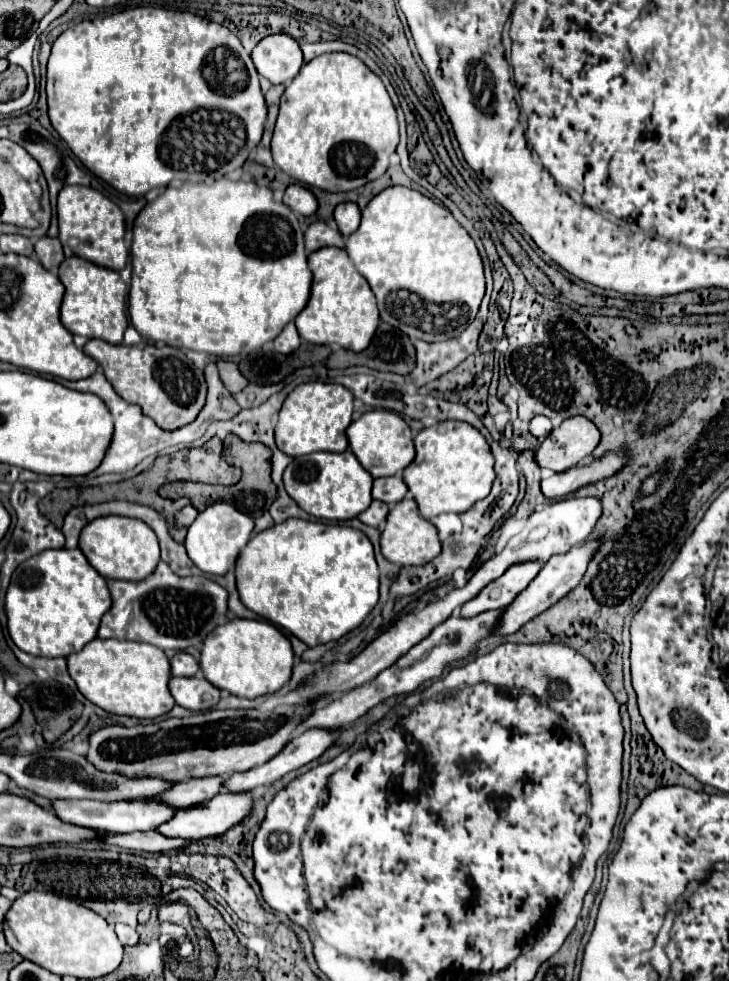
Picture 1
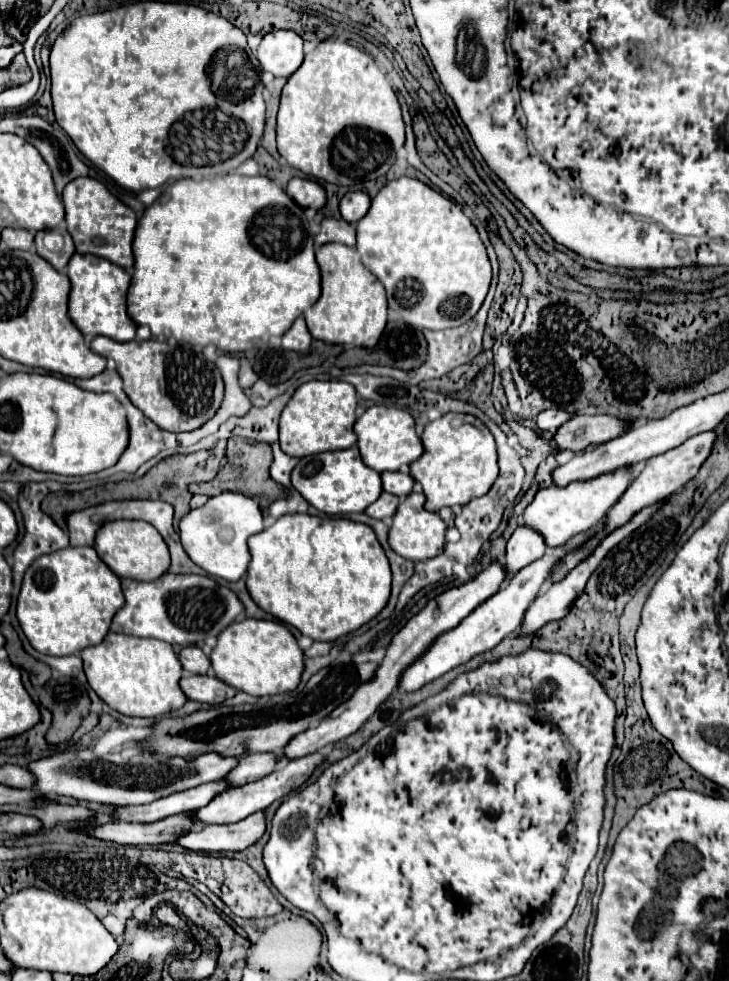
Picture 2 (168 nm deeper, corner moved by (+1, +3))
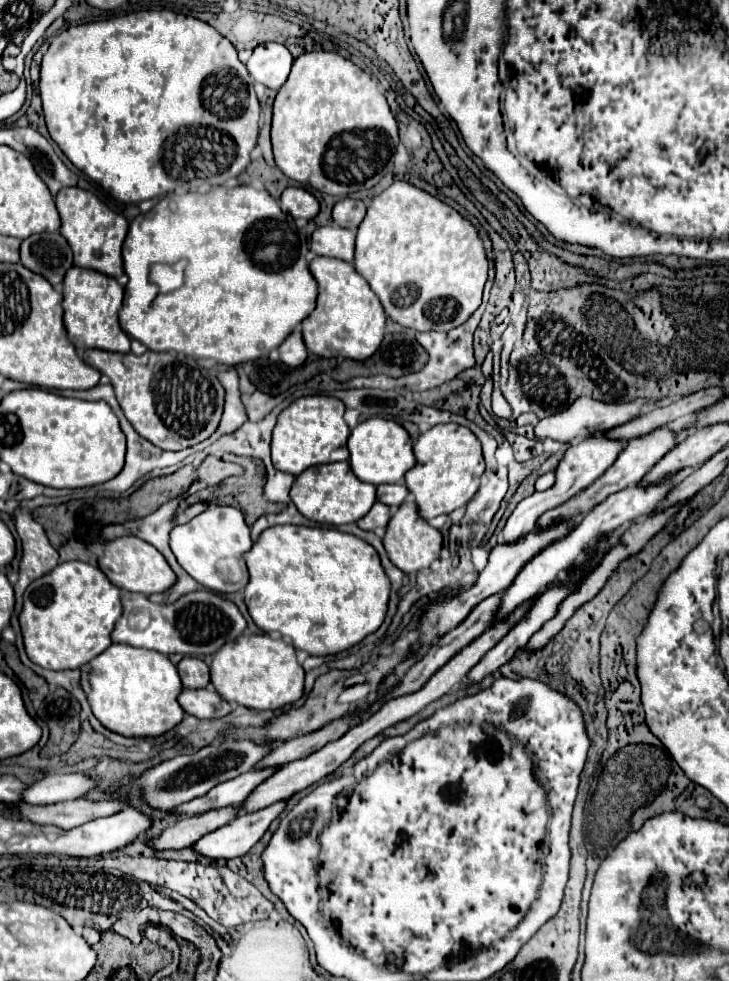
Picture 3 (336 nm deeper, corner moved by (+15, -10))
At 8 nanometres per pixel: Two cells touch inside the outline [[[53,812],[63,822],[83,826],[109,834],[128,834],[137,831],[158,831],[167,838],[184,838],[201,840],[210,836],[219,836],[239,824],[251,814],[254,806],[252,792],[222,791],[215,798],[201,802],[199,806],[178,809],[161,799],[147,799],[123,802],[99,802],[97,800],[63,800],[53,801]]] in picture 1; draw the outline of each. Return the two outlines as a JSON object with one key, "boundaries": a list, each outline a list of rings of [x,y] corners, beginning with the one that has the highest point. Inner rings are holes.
{"boundaries":[[[[222,791],[215,798],[207,802],[201,802],[199,806],[178,809],[175,817],[164,825],[158,826],[156,831],[167,838],[184,838],[188,840],[201,840],[210,836],[219,836],[239,824],[241,820],[248,817],[253,810],[254,798],[252,792],[227,792]]],[[[147,799],[123,802],[99,802],[97,800],[63,800],[53,801],[53,812],[63,822],[75,826],[83,826],[93,830],[109,832],[109,834],[128,834],[137,831],[156,831],[158,826],[170,821],[178,812],[177,807],[161,799]]]]}

